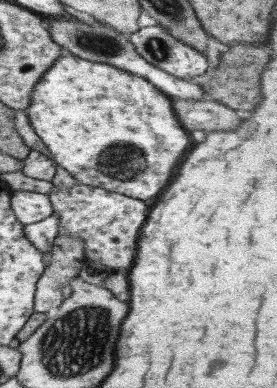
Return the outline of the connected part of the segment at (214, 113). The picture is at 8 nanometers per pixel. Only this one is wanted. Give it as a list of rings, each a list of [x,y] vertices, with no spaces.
[[[171,98],[173,109],[185,130],[236,130],[242,124],[242,118],[236,110],[220,104],[218,101],[182,100]]]

